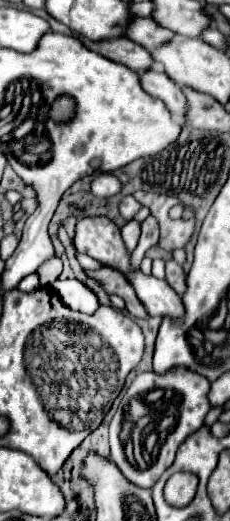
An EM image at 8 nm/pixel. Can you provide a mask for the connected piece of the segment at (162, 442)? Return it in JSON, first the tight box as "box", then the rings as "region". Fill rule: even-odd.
{"box":[109,366,213,488],"region":[[[181,366],[163,374],[151,370],[135,376],[109,426],[111,458],[121,472],[125,472],[127,480],[133,480],[133,484],[141,488],[151,488],[157,482],[173,464],[175,452],[185,436],[201,428],[205,416],[213,408],[207,396],[209,388],[211,382],[205,376]],[[127,406],[131,412],[127,412]]]}

